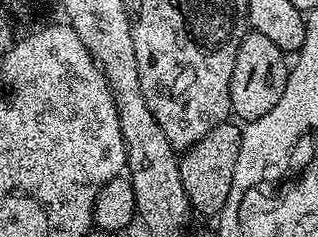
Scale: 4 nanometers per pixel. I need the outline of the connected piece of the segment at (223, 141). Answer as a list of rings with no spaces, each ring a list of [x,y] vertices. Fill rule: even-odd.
[[[227,122],[208,130],[200,142],[181,153],[178,165],[184,190],[190,199],[191,209],[202,216],[217,218],[224,210],[224,204],[231,193],[233,178],[236,173],[237,159],[240,155],[240,144],[243,129],[237,123]]]

